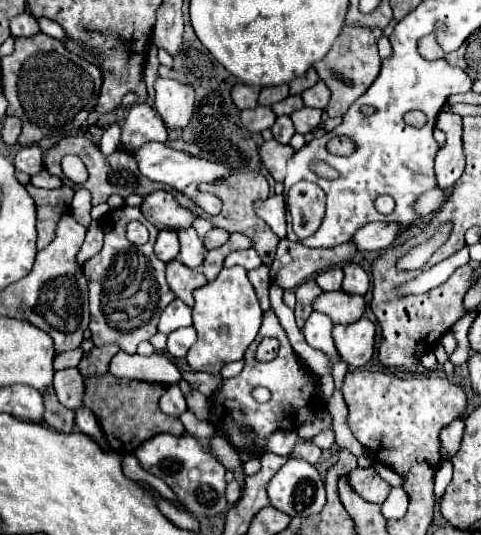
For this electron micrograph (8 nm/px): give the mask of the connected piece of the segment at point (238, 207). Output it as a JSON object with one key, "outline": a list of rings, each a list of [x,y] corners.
{"outline":[[[245,172],[245,174],[235,174],[229,180],[223,180],[223,182],[217,182],[217,184],[207,184],[207,186],[203,186],[203,192],[213,192],[223,202],[221,214],[215,216],[215,224],[219,228],[227,230],[227,232],[241,232],[241,234],[249,236],[253,240],[253,246],[255,246],[257,254],[261,256],[263,264],[271,264],[273,258],[275,258],[275,250],[277,250],[279,238],[271,232],[271,228],[253,210],[255,200],[269,198],[269,184],[267,184],[267,180],[261,174]]]}

